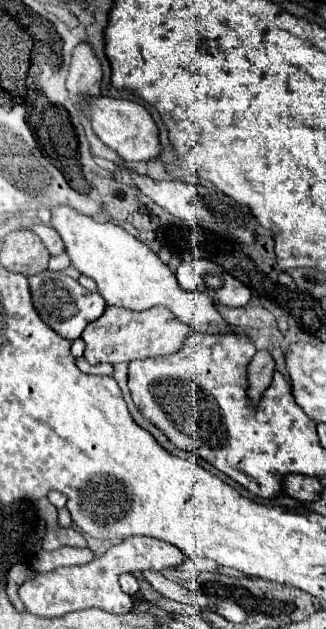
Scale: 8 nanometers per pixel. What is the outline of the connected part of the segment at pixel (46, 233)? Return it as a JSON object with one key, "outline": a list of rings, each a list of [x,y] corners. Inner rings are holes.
{"outline":[[[35,224],[31,230],[43,240],[43,244],[47,246],[47,250],[49,250],[51,256],[59,256],[59,254],[65,252],[65,248],[63,248],[63,240],[57,236],[55,228],[45,226],[45,224]]]}

